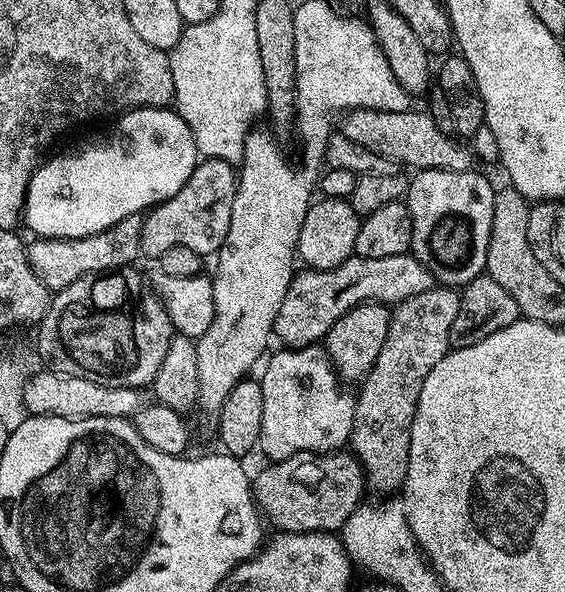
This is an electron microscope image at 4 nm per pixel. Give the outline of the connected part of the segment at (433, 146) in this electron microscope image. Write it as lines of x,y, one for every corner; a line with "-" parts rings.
357,107
355,111
345,112
341,119
340,134
348,137
348,141
356,141
356,145
364,145
364,149
372,149
372,153
380,153
380,157
388,157
403,168
414,167
415,172
475,170
474,152
454,135
442,133
425,110
381,111

